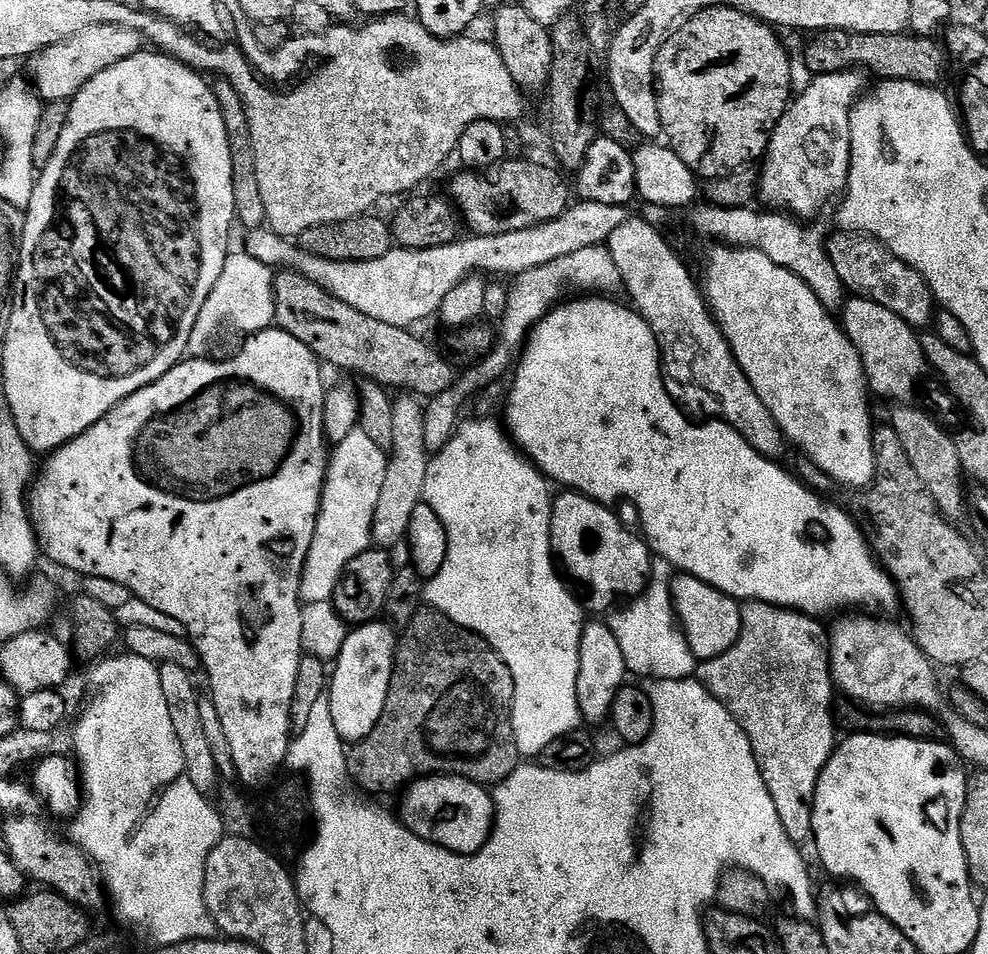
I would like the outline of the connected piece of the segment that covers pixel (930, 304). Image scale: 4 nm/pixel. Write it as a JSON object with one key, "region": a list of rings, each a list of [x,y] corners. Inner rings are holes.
{"region":[[[843,230],[837,233],[827,239],[826,254],[845,289],[864,299],[878,302],[917,330],[924,330],[924,327],[933,323],[936,303],[928,284],[917,271],[896,259],[880,240]]]}

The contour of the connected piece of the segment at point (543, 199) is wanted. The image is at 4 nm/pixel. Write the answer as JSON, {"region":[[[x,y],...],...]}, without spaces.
{"region":[[[507,158],[495,164],[493,168],[480,170],[460,170],[452,180],[447,195],[463,223],[472,227],[477,236],[497,236],[507,232],[526,230],[558,218],[568,209],[568,184],[559,176],[555,167],[535,164],[529,158],[509,160]]]}

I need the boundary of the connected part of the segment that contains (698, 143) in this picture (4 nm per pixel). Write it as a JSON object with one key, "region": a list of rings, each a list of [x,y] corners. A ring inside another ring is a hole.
{"region":[[[727,6],[703,8],[669,36],[656,55],[660,131],[667,147],[686,162],[697,178],[713,180],[763,161],[776,124],[788,111],[794,96],[792,64],[776,35],[773,25],[748,12]]]}

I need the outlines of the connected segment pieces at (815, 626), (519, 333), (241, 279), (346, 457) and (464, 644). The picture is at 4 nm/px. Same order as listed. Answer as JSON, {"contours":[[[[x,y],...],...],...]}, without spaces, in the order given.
{"contours":[[[[757,600],[747,601],[741,607],[740,617],[742,626],[738,642],[734,642],[726,654],[703,661],[696,669],[695,679],[704,685],[711,696],[718,698],[718,702],[722,702],[730,714],[734,714],[746,738],[750,738],[754,758],[766,782],[766,790],[770,790],[770,798],[774,798],[778,818],[782,818],[782,826],[787,830],[788,837],[796,845],[804,846],[807,840],[809,843],[813,839],[814,790],[838,743],[838,729],[832,718],[836,687],[828,654],[828,634],[821,626],[823,623],[815,617]]],[[[603,244],[586,246],[586,250],[577,250],[575,254],[566,254],[566,258],[546,262],[546,266],[526,270],[522,275],[515,277],[511,284],[512,289],[508,292],[508,301],[504,304],[504,313],[500,316],[500,324],[498,323],[498,339],[490,354],[485,360],[465,367],[450,390],[427,401],[424,409],[424,437],[426,450],[430,454],[441,452],[450,442],[453,432],[458,427],[457,421],[454,422],[452,419],[455,418],[456,411],[467,402],[468,396],[474,395],[475,392],[486,391],[491,384],[498,383],[504,375],[507,377],[520,363],[520,355],[524,353],[529,332],[536,327],[538,321],[552,311],[554,305],[561,299],[559,296],[567,288],[598,288],[602,294],[616,294],[612,292],[619,293],[622,288],[618,266],[614,266],[614,258],[610,258],[607,247]]],[[[247,250],[233,251],[222,266],[222,274],[218,274],[218,282],[214,282],[214,290],[210,290],[210,298],[202,302],[198,322],[194,322],[194,330],[190,330],[187,355],[192,358],[207,357],[208,340],[214,339],[223,328],[255,334],[273,327],[276,318],[273,279],[273,269],[258,262],[258,258],[250,258]]],[[[363,430],[352,432],[331,449],[320,513],[314,526],[314,542],[310,542],[310,554],[300,579],[300,598],[304,604],[331,601],[342,570],[346,570],[358,554],[373,547],[374,510],[378,506],[378,494],[382,494],[387,465],[385,449],[374,446],[374,441]]],[[[425,607],[417,612],[401,632],[404,633],[398,636],[395,645],[396,661],[390,664],[392,681],[386,706],[382,706],[382,718],[378,718],[378,726],[366,738],[351,745],[348,775],[365,793],[399,793],[412,781],[426,776],[461,776],[475,784],[501,784],[522,763],[512,729],[514,678],[506,662],[482,637],[458,626],[434,608]]]]}

